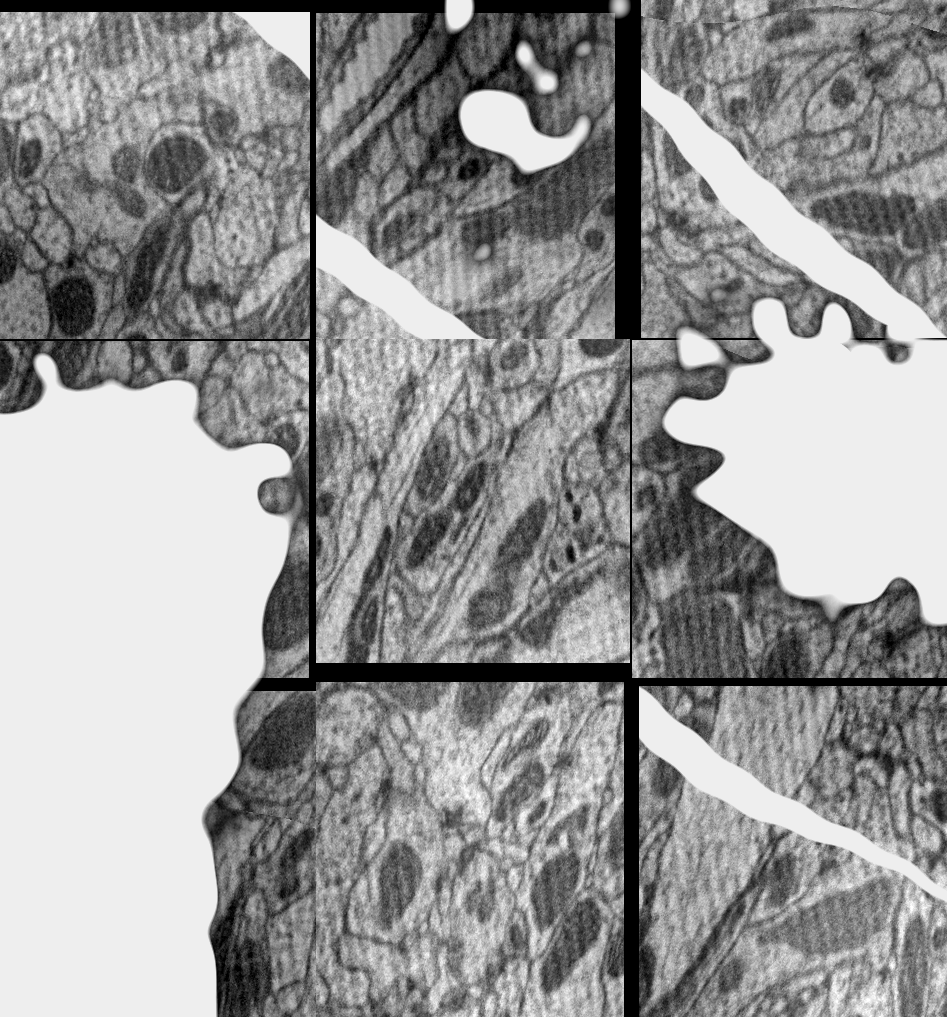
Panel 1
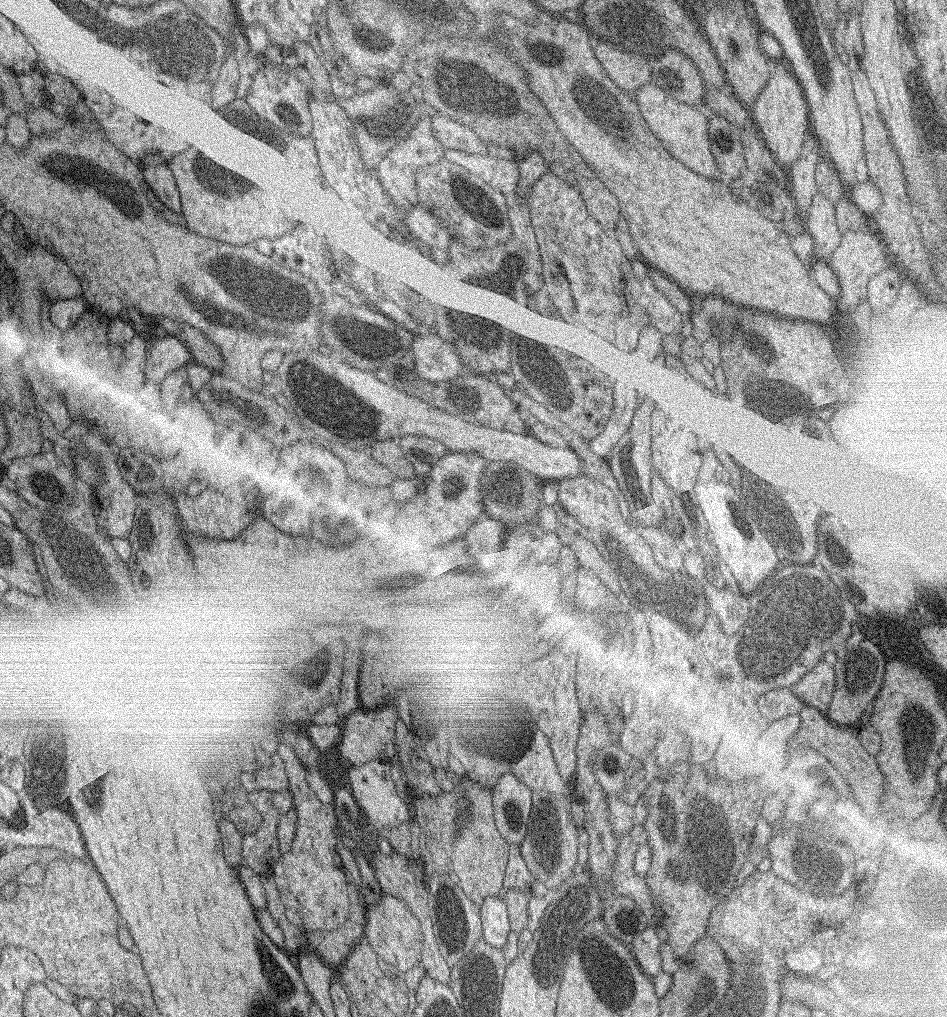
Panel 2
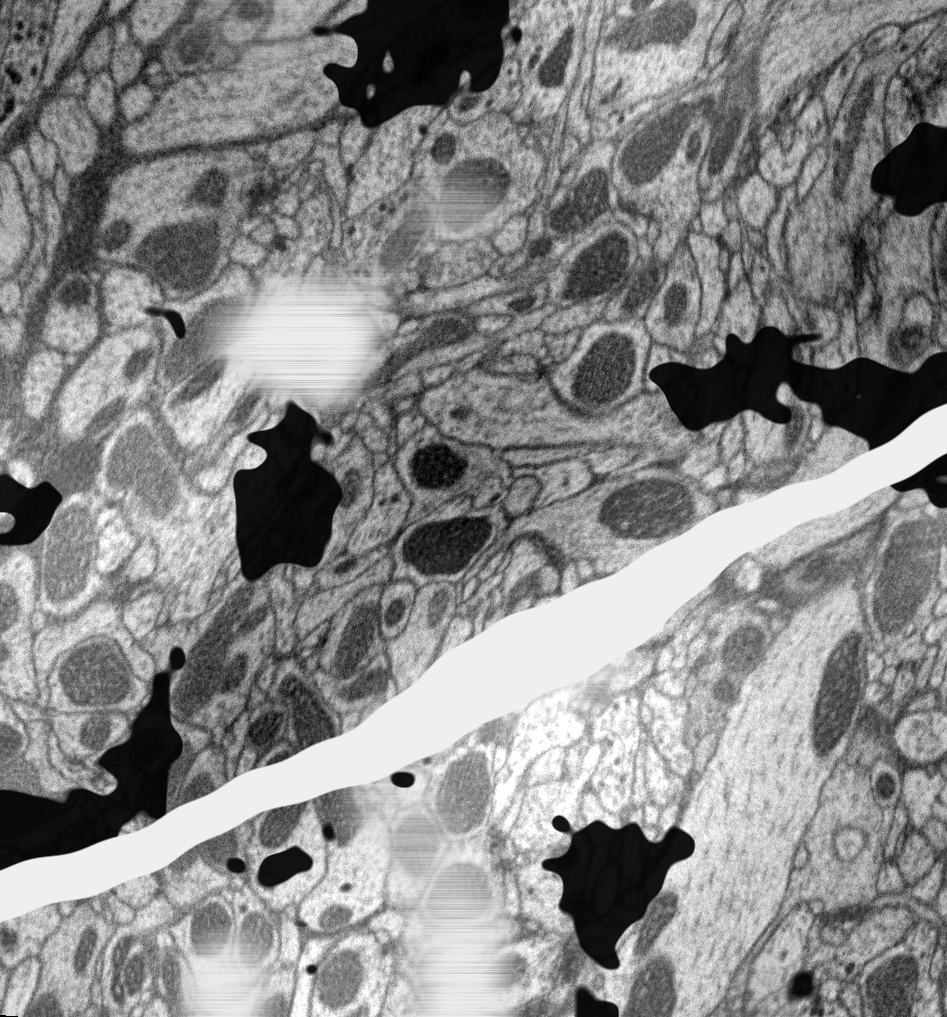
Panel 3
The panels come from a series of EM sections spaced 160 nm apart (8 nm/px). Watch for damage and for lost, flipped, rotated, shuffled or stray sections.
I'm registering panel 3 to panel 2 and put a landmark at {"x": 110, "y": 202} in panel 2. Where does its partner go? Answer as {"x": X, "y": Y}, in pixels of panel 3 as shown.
{"x": 773, "y": 34}

